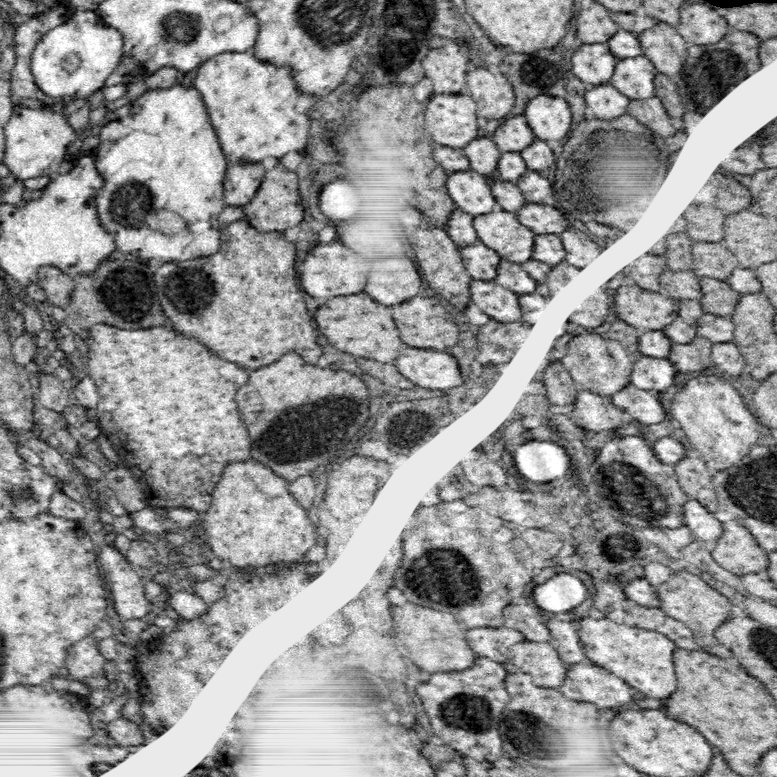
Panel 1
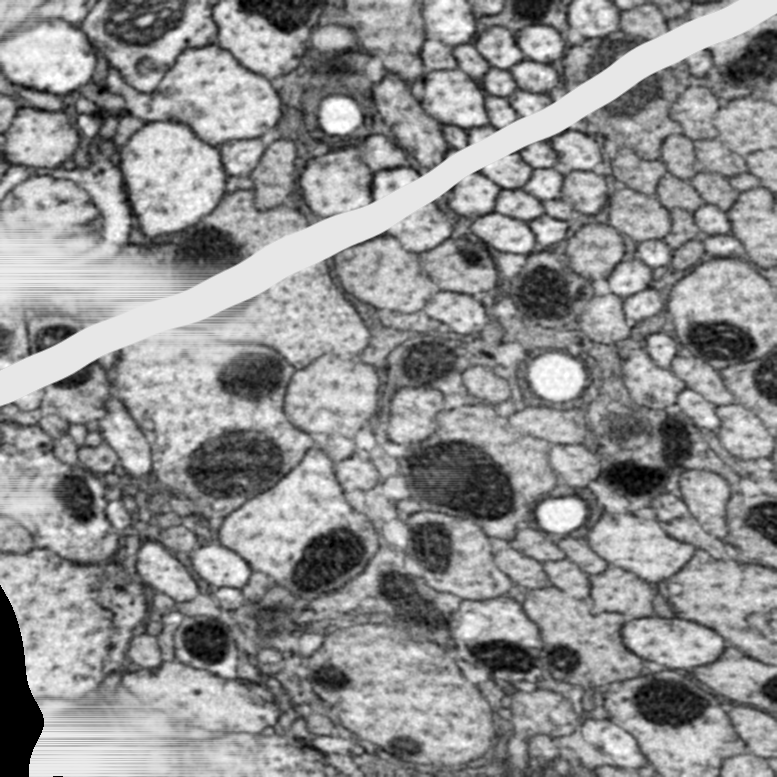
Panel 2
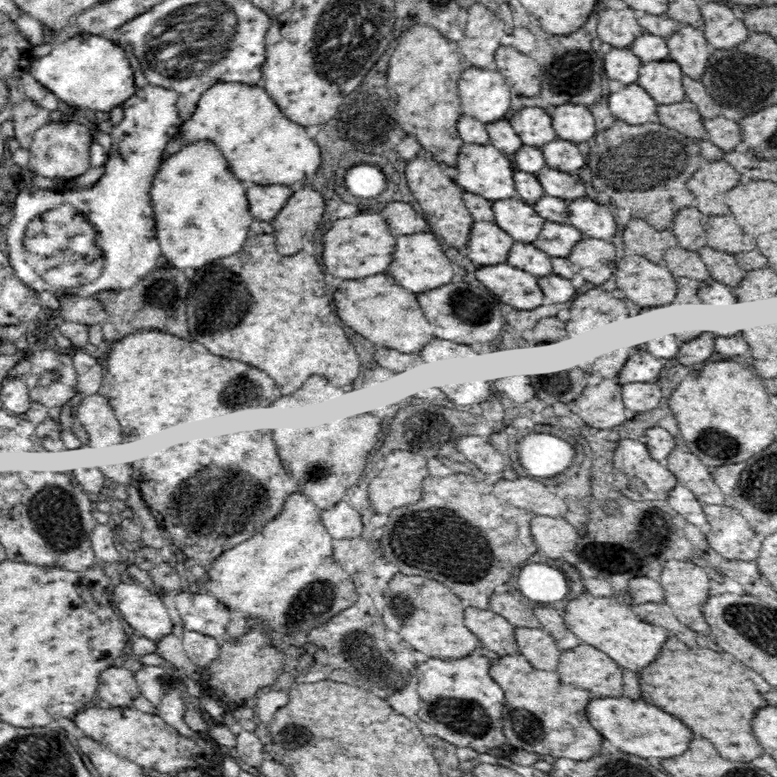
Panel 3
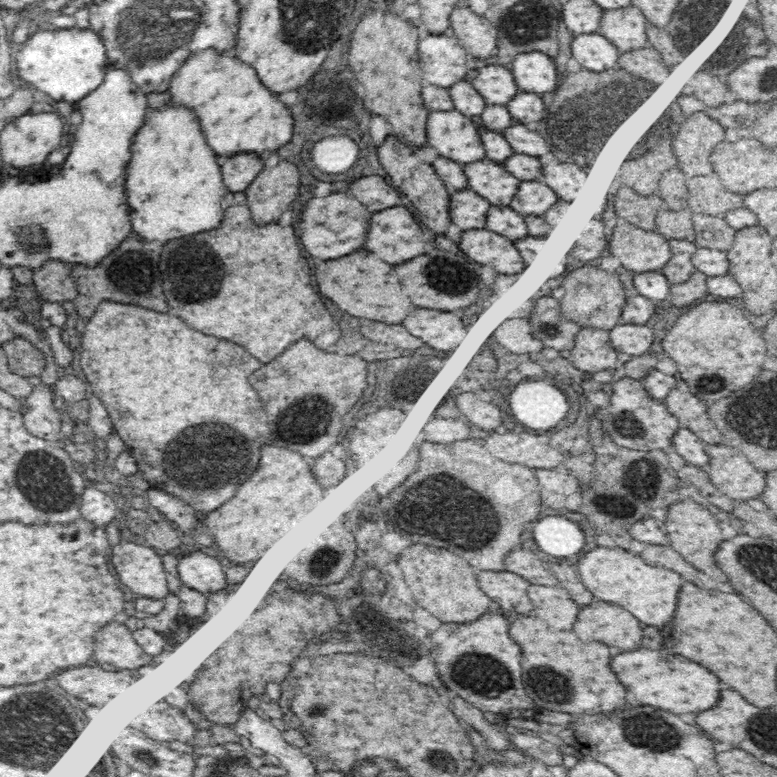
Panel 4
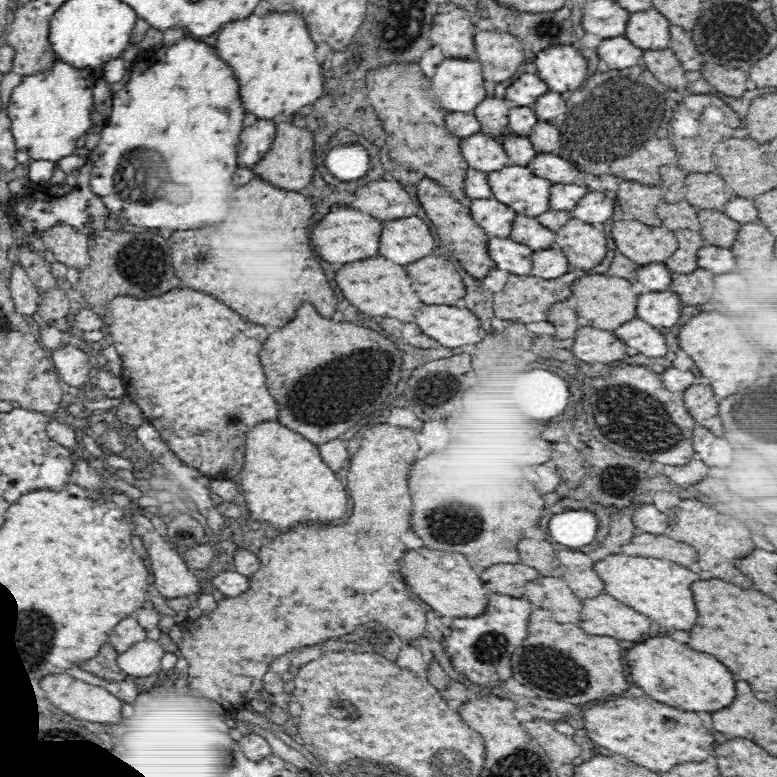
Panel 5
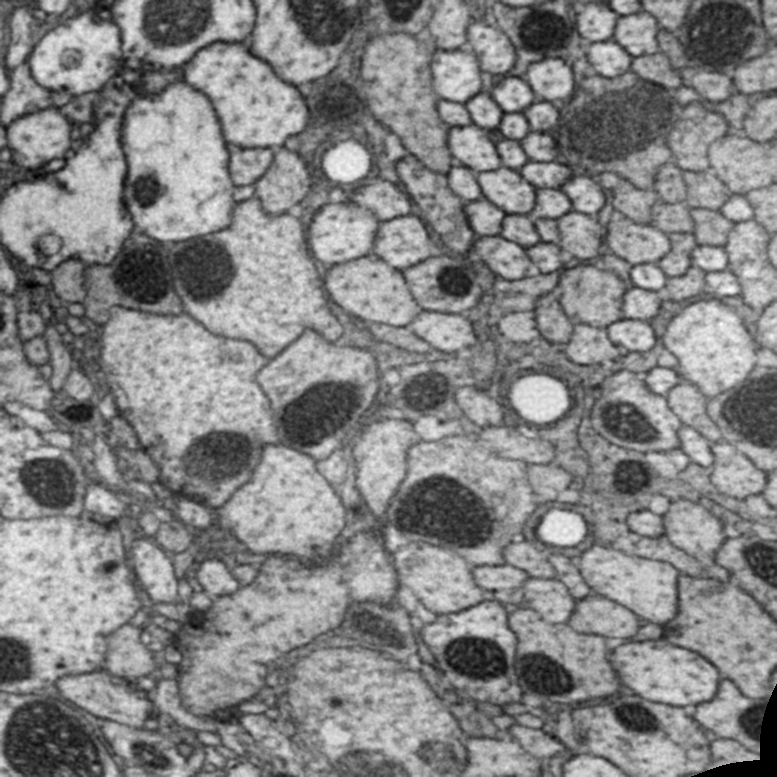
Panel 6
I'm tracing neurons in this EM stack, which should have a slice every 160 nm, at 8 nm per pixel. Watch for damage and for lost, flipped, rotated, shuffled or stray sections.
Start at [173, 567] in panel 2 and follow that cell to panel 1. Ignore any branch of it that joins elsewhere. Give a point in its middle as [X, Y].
[129, 590]

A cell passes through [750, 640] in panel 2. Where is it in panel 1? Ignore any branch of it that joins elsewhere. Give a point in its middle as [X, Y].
[713, 695]

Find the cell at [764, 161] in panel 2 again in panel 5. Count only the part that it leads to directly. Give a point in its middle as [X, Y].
[776, 208]

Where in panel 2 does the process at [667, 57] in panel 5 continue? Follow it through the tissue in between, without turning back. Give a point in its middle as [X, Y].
[648, 21]

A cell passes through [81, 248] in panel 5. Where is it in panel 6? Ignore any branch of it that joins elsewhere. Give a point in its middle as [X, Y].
[68, 284]

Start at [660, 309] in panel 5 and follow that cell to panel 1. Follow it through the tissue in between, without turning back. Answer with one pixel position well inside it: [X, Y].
[652, 375]

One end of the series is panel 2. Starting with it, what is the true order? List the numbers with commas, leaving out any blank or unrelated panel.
2, 3, 4, 6, 1, 5

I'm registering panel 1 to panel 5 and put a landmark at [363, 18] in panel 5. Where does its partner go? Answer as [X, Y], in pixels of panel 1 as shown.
[359, 51]

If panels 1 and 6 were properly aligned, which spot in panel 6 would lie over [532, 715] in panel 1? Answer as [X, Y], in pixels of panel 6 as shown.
[547, 652]

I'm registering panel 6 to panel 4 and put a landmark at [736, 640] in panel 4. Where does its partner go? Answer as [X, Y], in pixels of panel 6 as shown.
[726, 632]

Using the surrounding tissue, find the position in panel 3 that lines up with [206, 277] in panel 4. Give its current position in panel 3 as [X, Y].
[232, 296]

